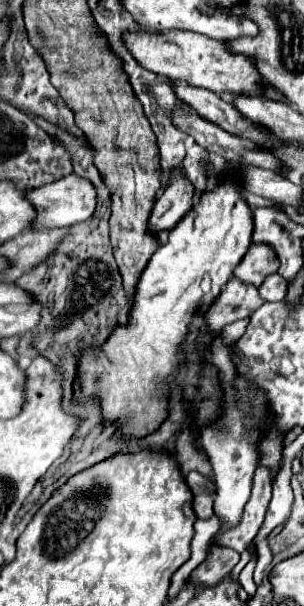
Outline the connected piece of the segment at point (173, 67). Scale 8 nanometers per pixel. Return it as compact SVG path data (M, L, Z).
M170 29L164 33L126 31L122 35L122 41L144 69L170 77L174 81L186 81L188 85L204 87L218 95L260 91L262 77L256 71L254 61L244 55L230 55L224 47L224 41L214 41L210 37L202 37L200 33L190 33L182 29Z

